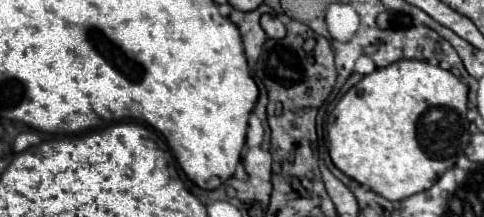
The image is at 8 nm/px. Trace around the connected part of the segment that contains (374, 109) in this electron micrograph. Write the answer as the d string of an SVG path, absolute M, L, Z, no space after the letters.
M402 59L376 69L356 83L334 107L328 121L328 151L334 165L348 177L370 187L388 201L404 201L410 195L430 189L436 179L456 165L460 145L468 147L468 87L450 71L426 61Z

